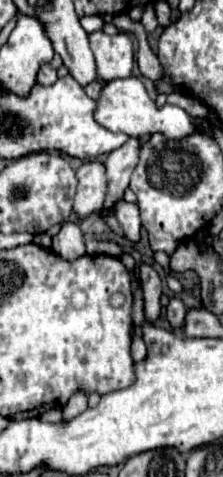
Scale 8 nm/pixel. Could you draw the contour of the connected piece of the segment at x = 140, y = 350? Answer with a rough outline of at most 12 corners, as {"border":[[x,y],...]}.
{"border":[[140,336],[132,340],[134,362],[146,358],[146,344]]}

